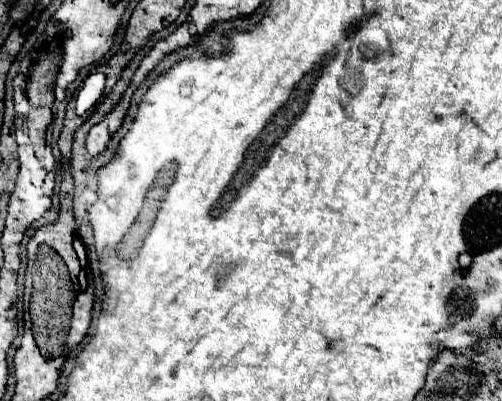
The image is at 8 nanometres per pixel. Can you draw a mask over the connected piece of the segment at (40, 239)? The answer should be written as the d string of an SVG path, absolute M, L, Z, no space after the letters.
M55 222L55 224L47 226L47 228L41 228L41 230L31 238L31 242L27 244L27 252L29 252L27 280L31 280L31 266L35 264L41 246L53 248L53 250L63 258L65 266L69 268L71 280L75 280L75 272L79 272L81 266L79 266L77 252L73 250L73 230L71 230L71 222L69 222L69 224Z

